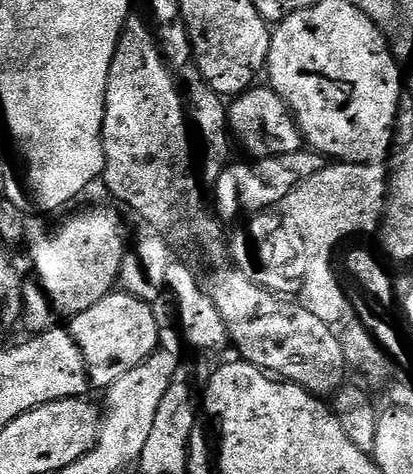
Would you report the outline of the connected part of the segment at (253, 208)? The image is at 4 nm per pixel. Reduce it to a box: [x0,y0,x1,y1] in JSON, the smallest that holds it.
[211,149,327,221]

